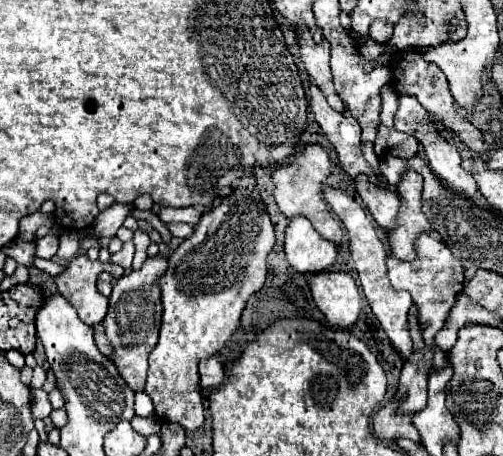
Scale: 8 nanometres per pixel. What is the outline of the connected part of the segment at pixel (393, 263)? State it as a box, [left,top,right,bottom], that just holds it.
[387,233,465,371]

